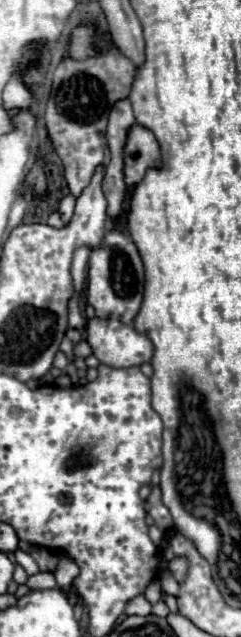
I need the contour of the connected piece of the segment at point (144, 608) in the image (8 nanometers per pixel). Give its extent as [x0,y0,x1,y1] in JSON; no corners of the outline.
[125,596,151,616]

